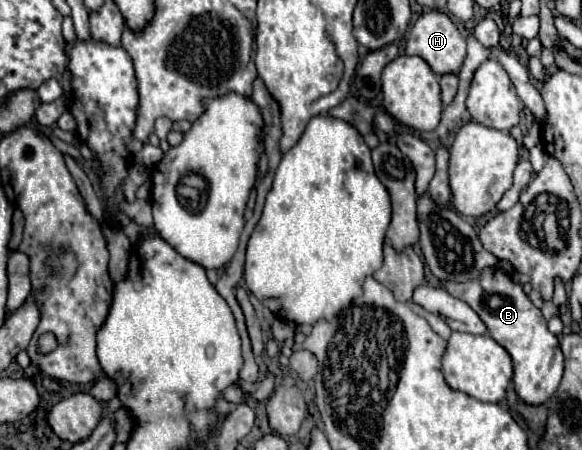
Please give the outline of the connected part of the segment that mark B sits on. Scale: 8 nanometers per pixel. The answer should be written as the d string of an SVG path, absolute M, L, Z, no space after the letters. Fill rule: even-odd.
M497 267L483 269L483 277L479 277L479 281L441 281L441 287L453 297L465 301L481 317L487 333L507 349L515 367L513 383L517 395L531 405L545 403L559 387L559 381L563 377L563 353L557 337L547 329L547 319L529 301L523 287Z

